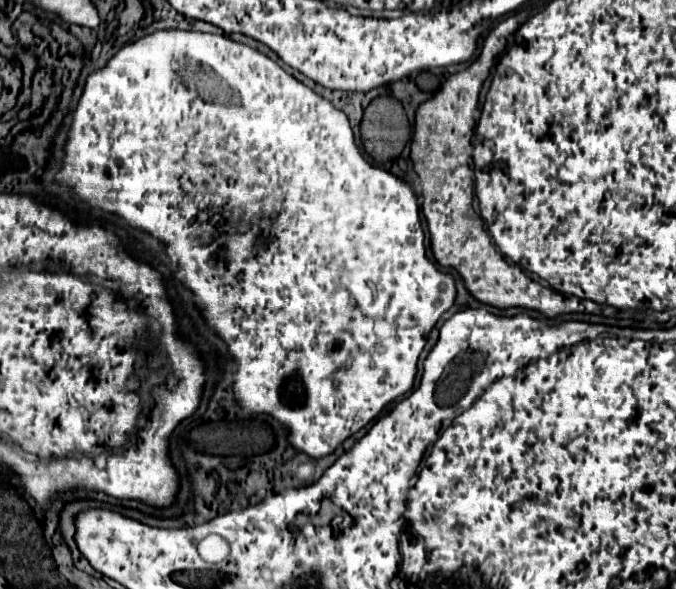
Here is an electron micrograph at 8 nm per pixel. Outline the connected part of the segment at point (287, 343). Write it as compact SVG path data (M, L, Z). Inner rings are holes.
M160 30L150 36L144 36L138 42L126 44L108 62L106 68L94 72L86 80L82 98L78 102L78 108L72 112L72 118L74 122L68 132L66 160L64 168L56 178L56 184L72 192L76 200L114 212L122 216L128 224L150 232L156 240L166 244L170 256L181 255L172 277L193 292L196 296L195 303L203 317L232 350L236 360L234 398L242 410L250 414L264 412L274 416L290 428L290 442L296 450L312 458L320 458L333 453L347 438L360 428L364 428L368 422L372 422L392 400L412 390L418 356L426 346L426 334L434 328L438 318L454 304L456 286L454 278L448 272L438 270L436 264L432 264L426 258L424 230L414 190L404 180L396 178L394 174L378 166L374 168L364 160L364 156L360 156L360 150L354 144L352 128L342 110L338 110L331 102L306 88L288 72L284 72L268 56L246 44L238 44L224 36L204 32ZM254 176L262 180L264 188L258 186ZM286 184L304 184L306 190L292 192L286 190ZM252 188L260 192L264 190L262 196L268 198L274 192L274 196L278 198L268 204L254 204Z

